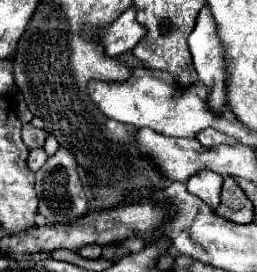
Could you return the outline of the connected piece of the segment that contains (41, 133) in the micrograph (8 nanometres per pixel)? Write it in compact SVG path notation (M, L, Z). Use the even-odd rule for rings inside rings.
M31 123L23 125L23 143L29 147L29 149L35 149L35 147L43 147L45 143L45 129L35 129Z

